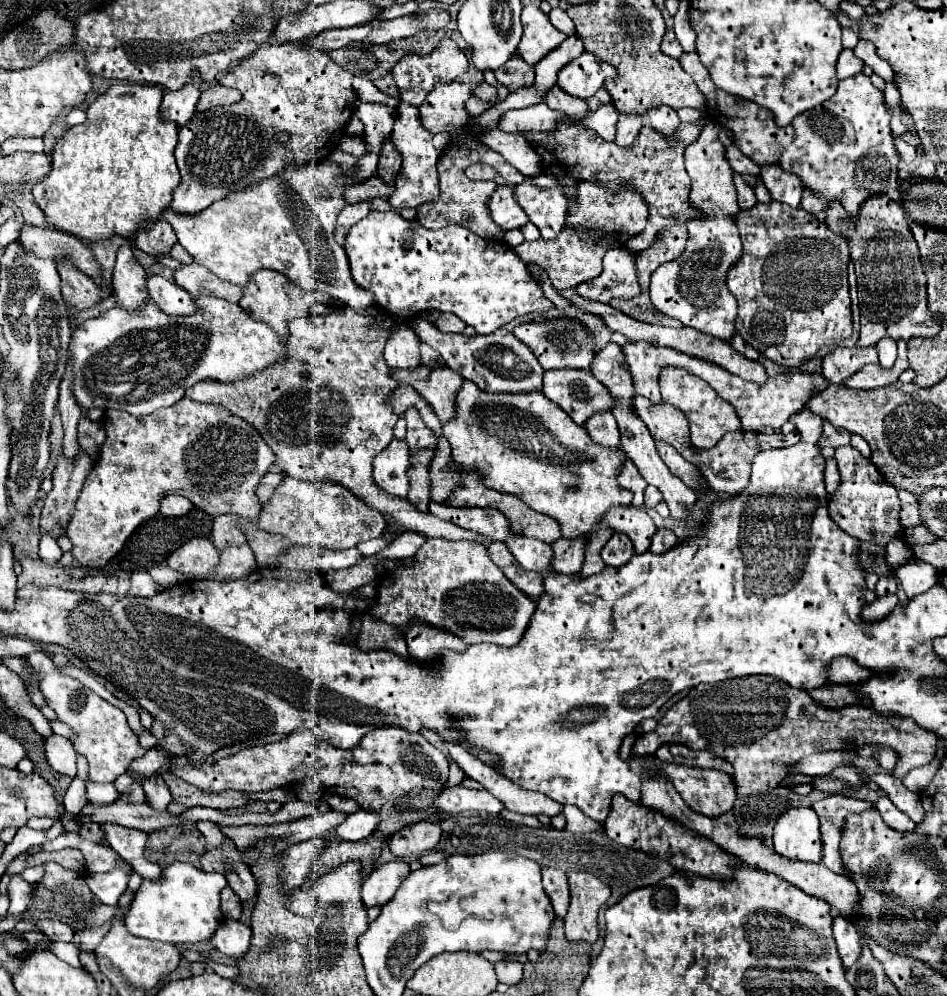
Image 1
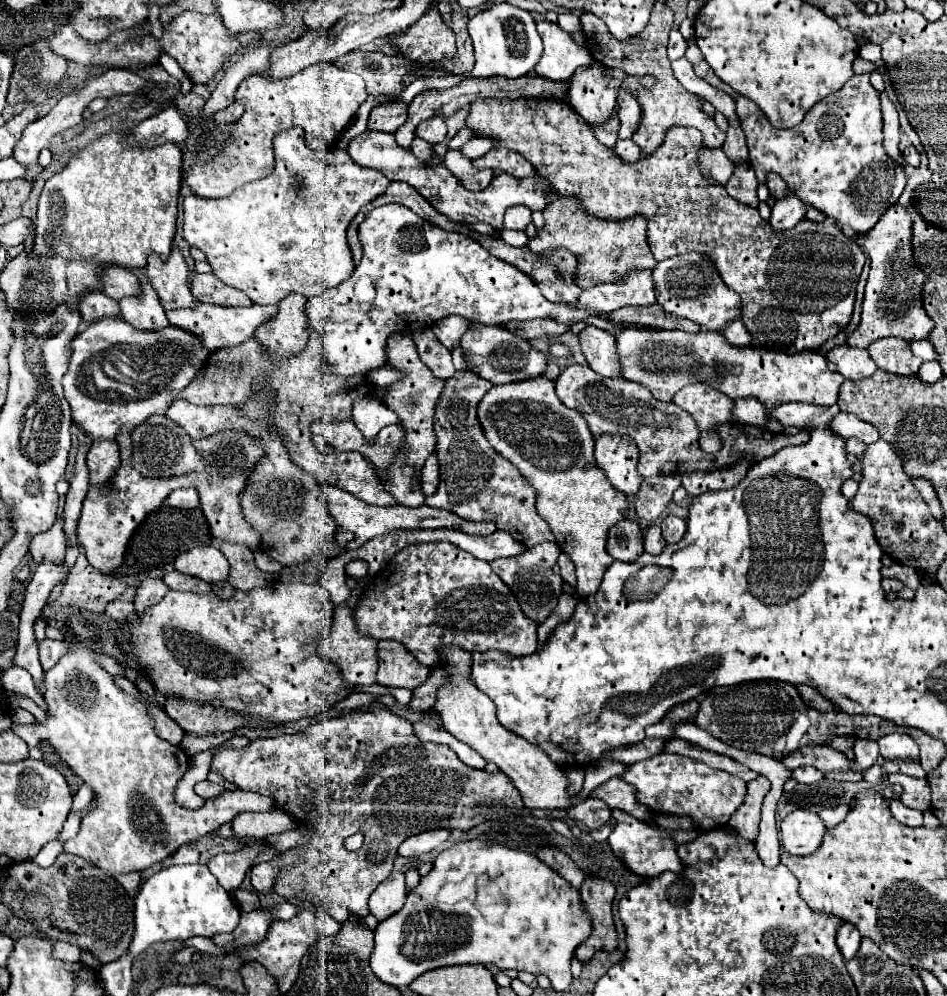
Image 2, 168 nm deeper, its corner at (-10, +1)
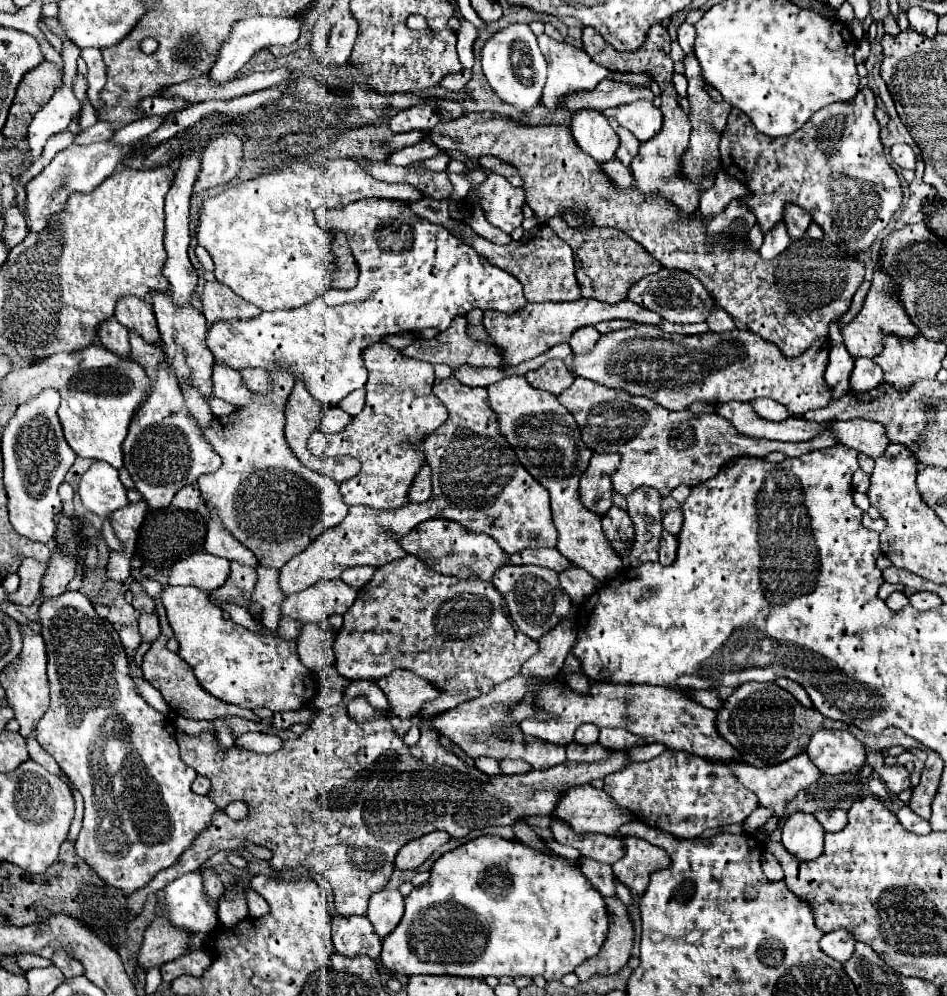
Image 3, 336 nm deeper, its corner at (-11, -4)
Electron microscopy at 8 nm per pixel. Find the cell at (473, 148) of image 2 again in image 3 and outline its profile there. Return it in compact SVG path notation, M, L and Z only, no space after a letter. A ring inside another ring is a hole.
M436 154L436 156L432 156L432 158L428 158L428 160L424 160L422 164L424 164L424 168L426 170L438 170L438 172L444 172L446 170L446 166L448 166L448 162L450 162L450 154Z

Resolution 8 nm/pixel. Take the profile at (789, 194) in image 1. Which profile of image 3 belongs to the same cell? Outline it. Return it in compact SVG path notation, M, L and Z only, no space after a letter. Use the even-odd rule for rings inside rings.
M780 222L778 226L774 226L774 230L770 230L768 236L764 236L764 242L762 242L758 254L760 254L764 260L772 260L772 258L776 258L780 252L786 250L788 242L790 242L790 238L788 238L788 234L786 234L786 226L784 226L784 222Z

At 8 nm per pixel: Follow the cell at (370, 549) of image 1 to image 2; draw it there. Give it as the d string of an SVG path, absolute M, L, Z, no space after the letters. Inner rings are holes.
M355 559L355 561L347 563L345 571L347 571L347 573L349 573L351 577L355 577L355 579L363 579L363 577L367 575L369 567L367 567L367 561L361 561L361 559Z

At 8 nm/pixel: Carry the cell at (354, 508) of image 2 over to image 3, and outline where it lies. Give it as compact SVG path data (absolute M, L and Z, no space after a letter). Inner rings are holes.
M426 520L416 526L404 540L402 548L426 562L434 572L456 576L456 578L482 578L486 582L492 580L494 572L508 564L508 554L486 534L470 532L462 524L452 520Z

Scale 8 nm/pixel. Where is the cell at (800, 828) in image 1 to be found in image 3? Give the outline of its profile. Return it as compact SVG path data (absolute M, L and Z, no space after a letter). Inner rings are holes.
M796 812L783 820L781 841L798 860L814 860L822 854L824 830L812 814Z

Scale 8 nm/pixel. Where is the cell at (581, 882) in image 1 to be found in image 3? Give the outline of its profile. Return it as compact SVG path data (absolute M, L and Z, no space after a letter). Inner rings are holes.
M606 898L606 906L610 914L610 934L606 938L606 946L598 952L598 958L590 958L574 970L578 980L616 974L630 958L630 950L634 946L634 926L628 910L618 898Z

